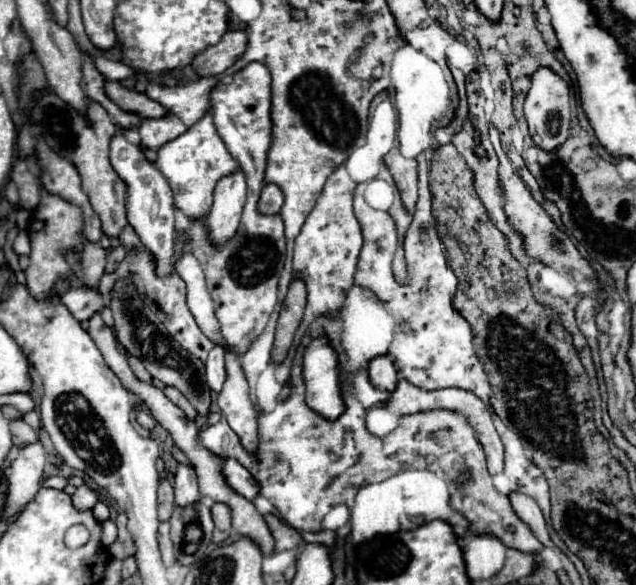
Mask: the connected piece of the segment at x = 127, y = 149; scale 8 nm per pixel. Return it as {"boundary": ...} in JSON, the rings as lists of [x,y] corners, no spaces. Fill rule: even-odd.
{"boundary":[[[116,135],[112,139],[110,163],[114,171],[120,175],[120,179],[128,185],[128,203],[126,203],[128,223],[140,235],[144,247],[148,247],[148,251],[156,255],[156,273],[168,275],[168,271],[172,271],[172,247],[176,239],[176,230],[186,229],[189,219],[180,210],[176,210],[174,227],[174,201],[172,201],[172,189],[168,187],[168,181],[160,175],[156,165],[144,157],[144,151],[128,143],[124,135]]]}

